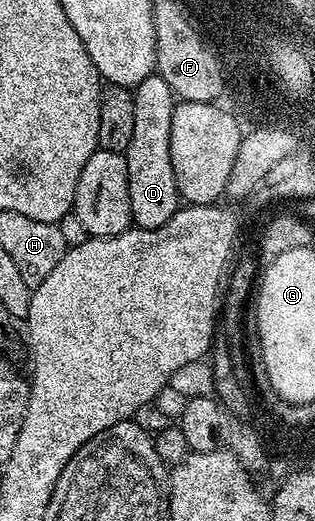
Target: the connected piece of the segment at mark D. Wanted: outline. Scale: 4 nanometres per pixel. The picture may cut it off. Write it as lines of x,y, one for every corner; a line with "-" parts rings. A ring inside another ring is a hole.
158,75
146,77
140,85
134,86
133,92
133,139
129,139
125,154
129,171
131,219
138,228
156,229
169,223
181,207
169,149
169,131
173,127
177,98
169,83

